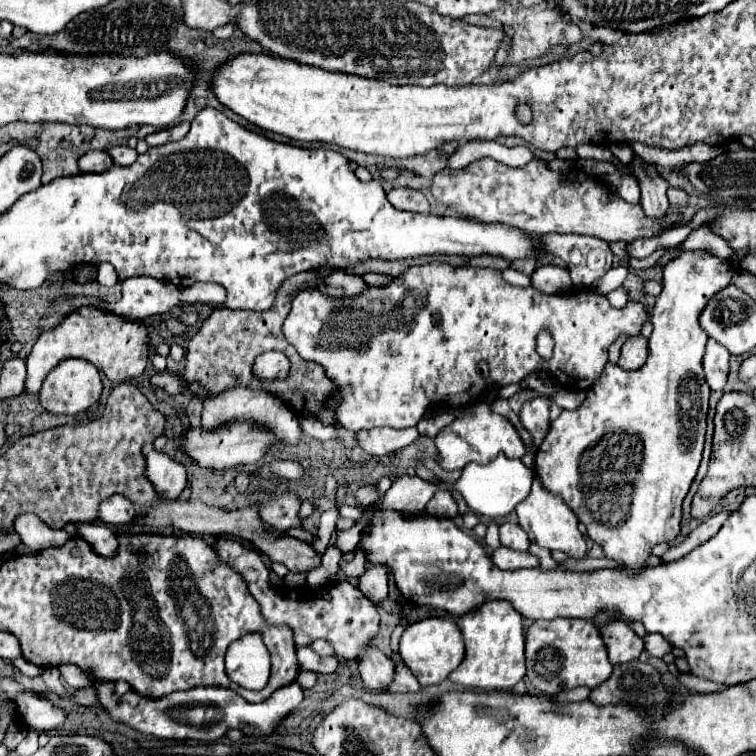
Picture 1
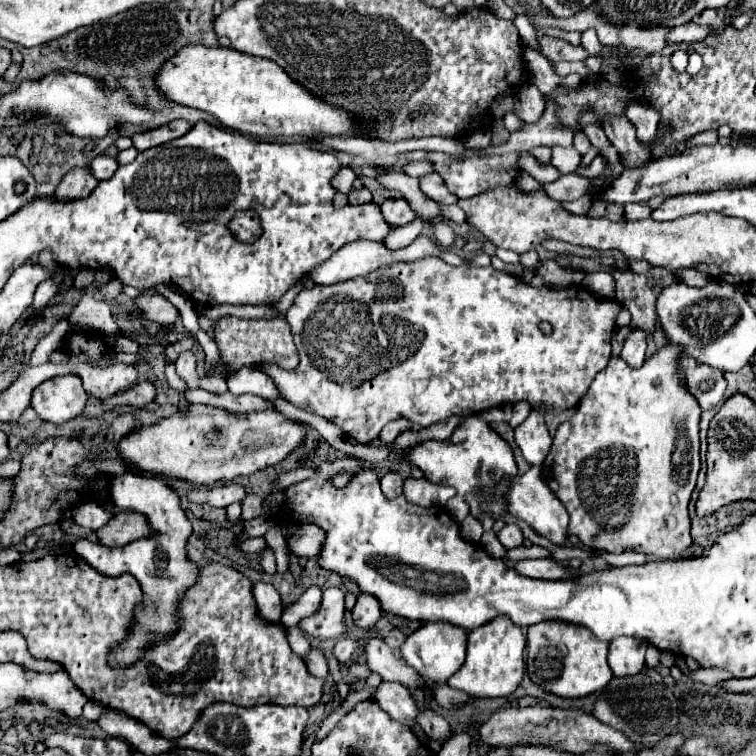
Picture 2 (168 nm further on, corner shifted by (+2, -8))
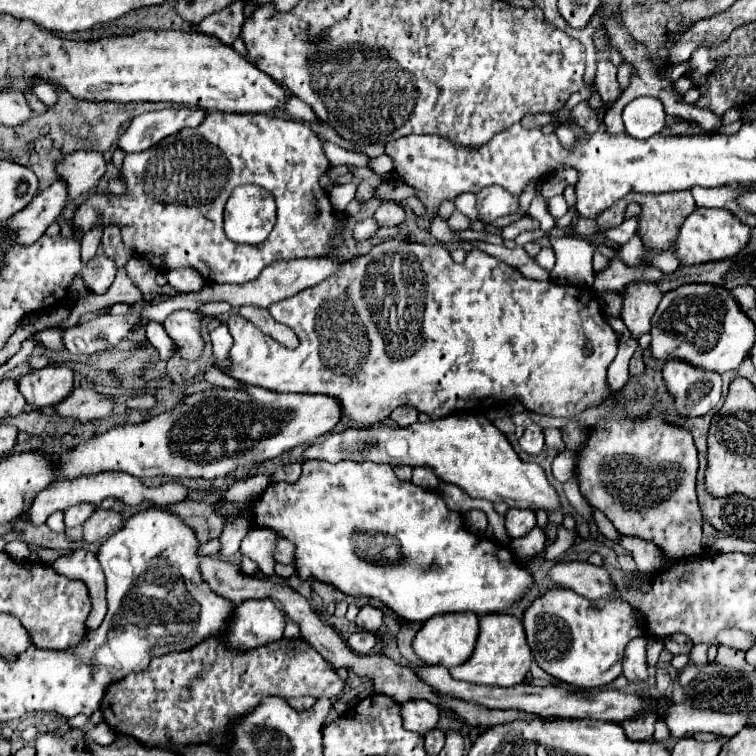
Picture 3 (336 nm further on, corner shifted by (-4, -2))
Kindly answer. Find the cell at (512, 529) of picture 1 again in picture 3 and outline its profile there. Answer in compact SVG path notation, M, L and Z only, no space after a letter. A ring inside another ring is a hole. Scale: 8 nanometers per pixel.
M510 508L504 518L506 518L506 530L512 538L524 536L536 526L536 516L528 508Z

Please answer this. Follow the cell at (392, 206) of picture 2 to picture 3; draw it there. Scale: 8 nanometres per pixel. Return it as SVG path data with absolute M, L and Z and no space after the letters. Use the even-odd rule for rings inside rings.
M386 202L374 212L374 220L378 222L378 226L386 226L386 228L388 226L398 226L404 218L406 218L404 208L394 204L394 202Z

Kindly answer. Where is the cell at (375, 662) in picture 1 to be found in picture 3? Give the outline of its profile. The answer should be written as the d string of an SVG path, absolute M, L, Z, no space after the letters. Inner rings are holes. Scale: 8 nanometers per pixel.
M410 700L404 702L402 706L402 718L404 718L404 728L410 732L418 732L424 736L426 732L434 730L438 726L440 710L434 708L434 704L426 704L426 700Z

